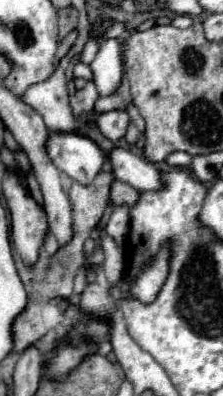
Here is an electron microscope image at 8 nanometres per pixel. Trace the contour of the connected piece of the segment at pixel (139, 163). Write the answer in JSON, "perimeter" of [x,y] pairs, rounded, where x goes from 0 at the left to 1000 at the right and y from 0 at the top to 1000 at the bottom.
{"perimeter":[[[511,371],[484,386],[484,402],[511,427],[511,447],[592,467],[610,482],[691,482],[726,472],[709,422],[646,396],[592,386],[583,376]]]}

